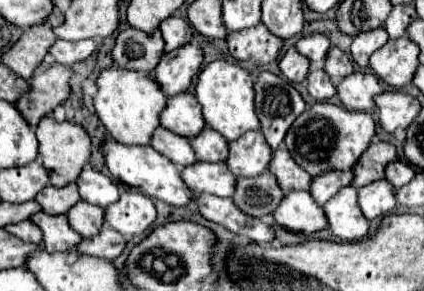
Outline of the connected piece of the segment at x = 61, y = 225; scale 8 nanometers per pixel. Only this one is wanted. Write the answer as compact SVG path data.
M36 212L34 216L30 216L30 220L34 220L34 224L42 230L46 252L64 252L74 248L78 240L82 240L82 236L70 228L64 214Z

